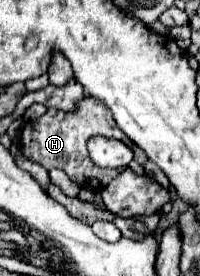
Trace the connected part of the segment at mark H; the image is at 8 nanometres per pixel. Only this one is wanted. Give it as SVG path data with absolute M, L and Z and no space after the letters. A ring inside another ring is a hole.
M87 96L85 100L79 102L79 108L75 112L61 112L61 110L53 110L49 108L41 118L25 122L23 130L21 130L21 146L23 146L23 156L41 164L43 168L51 170L51 168L61 168L67 172L67 176L77 182L81 186L81 180L85 180L89 186L93 188L103 188L109 184L111 178L115 178L115 172L99 172L99 166L91 166L91 158L87 152L87 138L99 134L99 136L107 136L107 138L117 138L121 142L125 142L133 152L135 152L135 160L139 164L147 162L147 154L131 144L131 140L127 140L127 136L117 128L113 116L109 114L109 108L105 104L101 104L97 98Z

